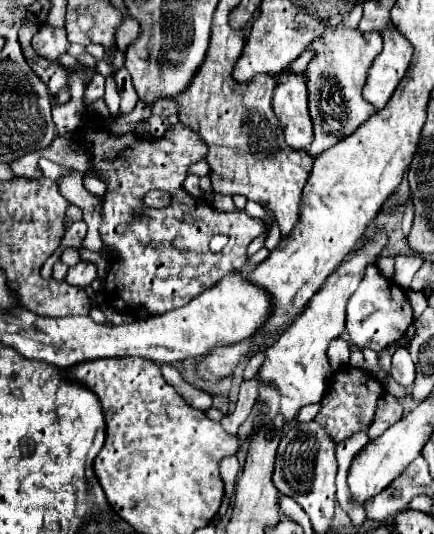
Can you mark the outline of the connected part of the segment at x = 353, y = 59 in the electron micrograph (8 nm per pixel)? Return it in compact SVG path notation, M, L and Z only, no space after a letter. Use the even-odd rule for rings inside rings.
M344 25L328 27L322 39L312 43L318 57L306 69L308 93L310 93L310 115L314 123L314 141L308 149L312 157L318 157L328 147L334 147L344 137L352 135L362 123L366 123L376 109L362 97L368 69L374 57L382 51L382 37L378 31L362 35L358 29L344 29Z

